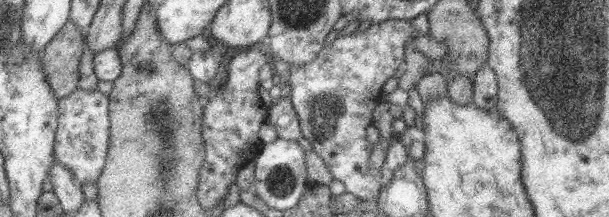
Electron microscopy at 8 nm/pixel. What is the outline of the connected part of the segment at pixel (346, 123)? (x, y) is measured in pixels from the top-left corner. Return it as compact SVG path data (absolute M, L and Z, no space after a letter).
M386 19L382 23L371 23L365 31L356 30L345 37L338 36L331 45L326 43L313 63L290 65L288 85L292 87L292 95L289 99L300 121L302 137L312 144L313 150L325 161L333 179L338 180L347 193L361 201L379 201L381 189L386 184L380 169L372 167L366 129L373 123L374 109L382 99L382 87L388 79L394 77L398 67L405 63L406 42L420 35L410 20Z

